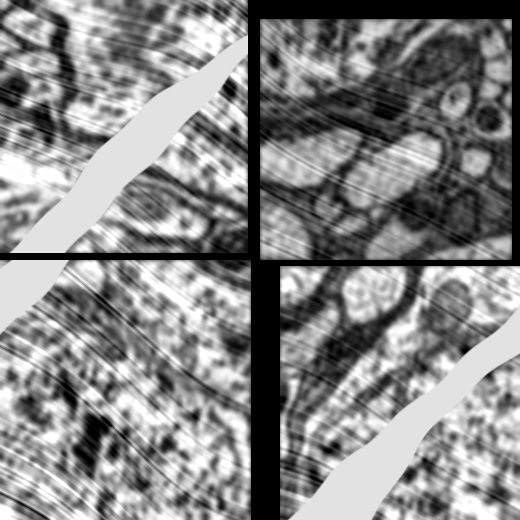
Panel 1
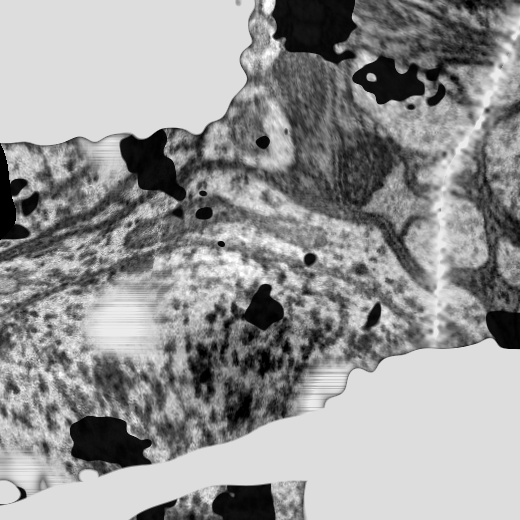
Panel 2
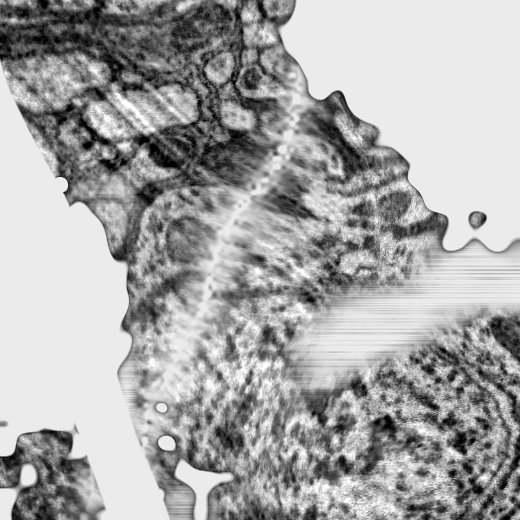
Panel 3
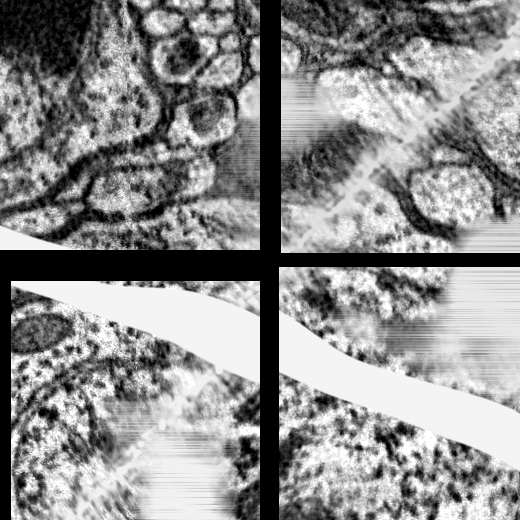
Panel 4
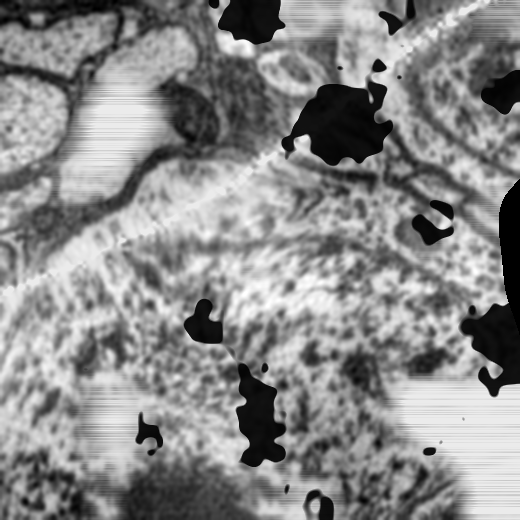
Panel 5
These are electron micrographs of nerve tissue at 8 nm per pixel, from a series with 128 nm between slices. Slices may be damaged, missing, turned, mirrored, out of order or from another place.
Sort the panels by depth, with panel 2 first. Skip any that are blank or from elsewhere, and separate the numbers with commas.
2, 5, 4, 3, 1

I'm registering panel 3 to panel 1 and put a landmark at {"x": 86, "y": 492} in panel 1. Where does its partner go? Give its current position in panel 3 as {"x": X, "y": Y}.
{"x": 295, "y": 476}

